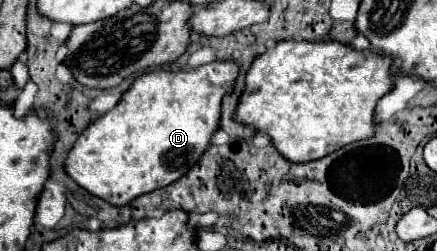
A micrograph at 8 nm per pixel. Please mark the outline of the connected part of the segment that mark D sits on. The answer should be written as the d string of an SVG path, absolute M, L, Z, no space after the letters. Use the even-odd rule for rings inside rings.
M215 60L199 68L181 68L175 72L153 70L139 76L123 94L121 102L97 118L91 128L81 134L81 140L77 140L69 152L69 158L65 160L67 174L87 192L103 198L113 206L123 206L141 194L169 186L171 182L185 176L203 156L203 152L209 150L211 136L219 130L221 102L225 96L233 94L237 76L239 64L229 60Z

